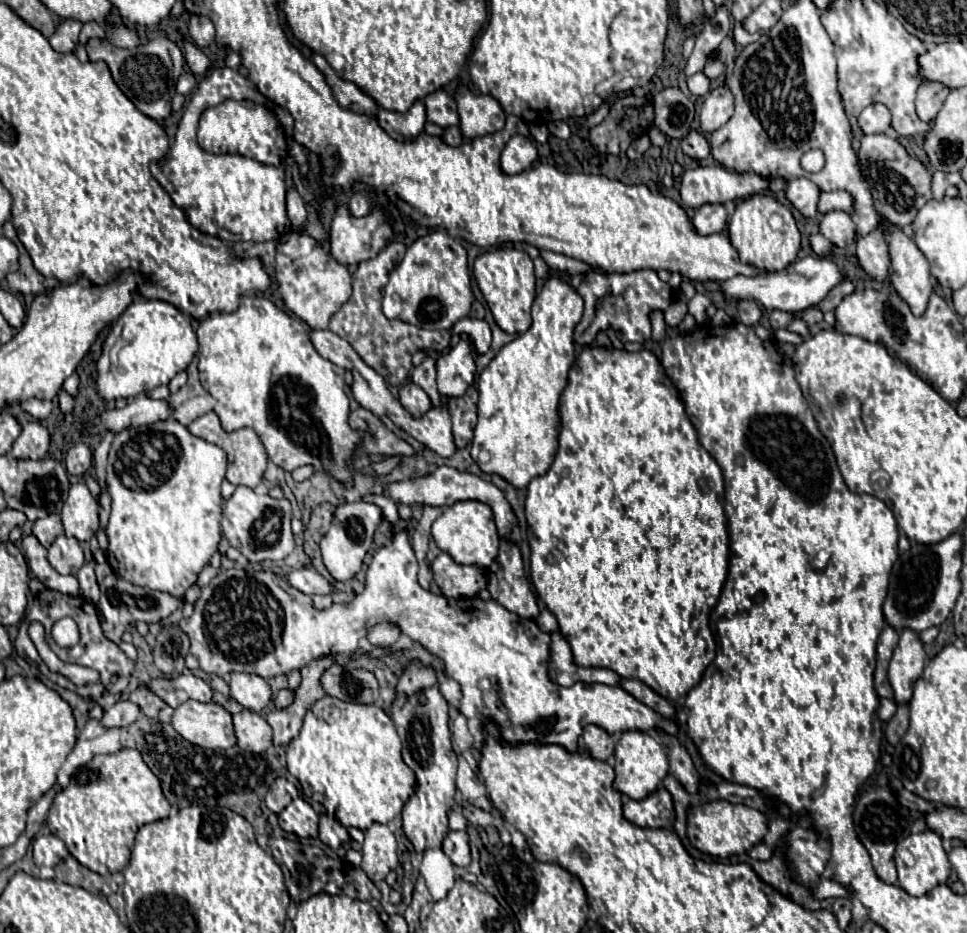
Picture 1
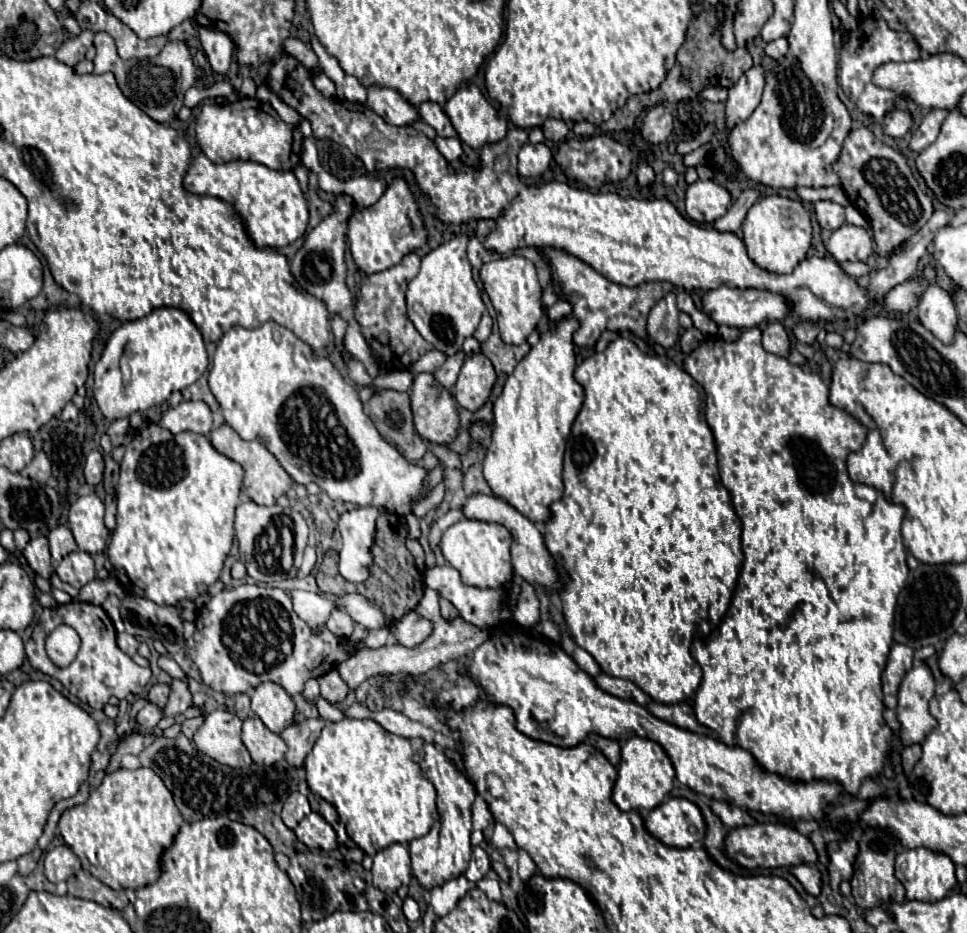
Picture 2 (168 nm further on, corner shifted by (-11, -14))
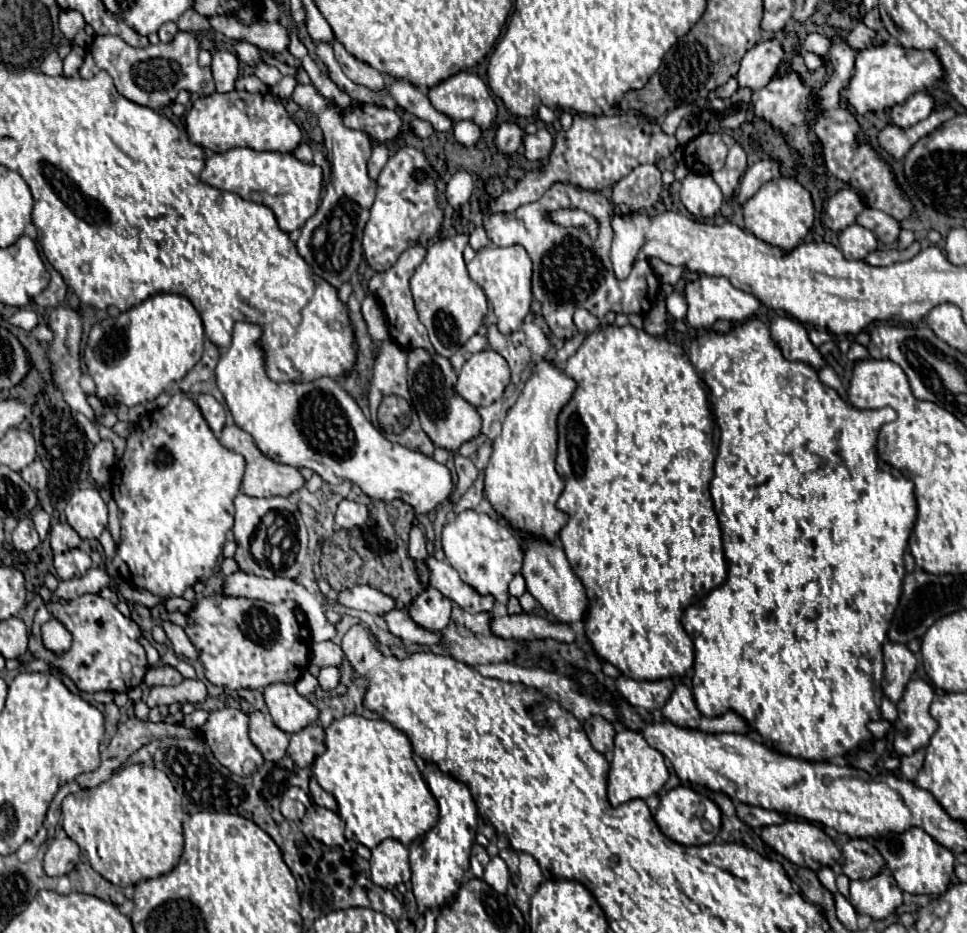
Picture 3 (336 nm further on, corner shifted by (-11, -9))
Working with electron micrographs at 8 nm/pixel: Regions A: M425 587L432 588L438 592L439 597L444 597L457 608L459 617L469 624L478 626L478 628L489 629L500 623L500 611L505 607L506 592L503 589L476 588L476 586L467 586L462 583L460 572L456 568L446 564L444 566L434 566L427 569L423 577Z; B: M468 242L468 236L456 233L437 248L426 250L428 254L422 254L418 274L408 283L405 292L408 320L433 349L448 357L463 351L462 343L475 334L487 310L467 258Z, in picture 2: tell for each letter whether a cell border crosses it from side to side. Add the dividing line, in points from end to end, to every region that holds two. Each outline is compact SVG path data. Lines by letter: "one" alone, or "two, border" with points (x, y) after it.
A: one
B: one

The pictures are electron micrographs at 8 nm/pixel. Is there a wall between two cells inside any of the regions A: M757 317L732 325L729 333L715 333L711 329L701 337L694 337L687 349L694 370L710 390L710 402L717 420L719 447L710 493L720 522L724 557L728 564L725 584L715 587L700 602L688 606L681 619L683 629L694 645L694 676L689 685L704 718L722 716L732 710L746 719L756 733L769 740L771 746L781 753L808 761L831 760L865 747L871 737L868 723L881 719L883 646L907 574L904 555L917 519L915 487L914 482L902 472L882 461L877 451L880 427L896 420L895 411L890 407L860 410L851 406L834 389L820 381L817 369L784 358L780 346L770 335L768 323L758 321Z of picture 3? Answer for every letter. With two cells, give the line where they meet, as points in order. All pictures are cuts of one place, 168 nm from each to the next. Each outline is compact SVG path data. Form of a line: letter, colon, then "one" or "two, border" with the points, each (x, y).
A: one

